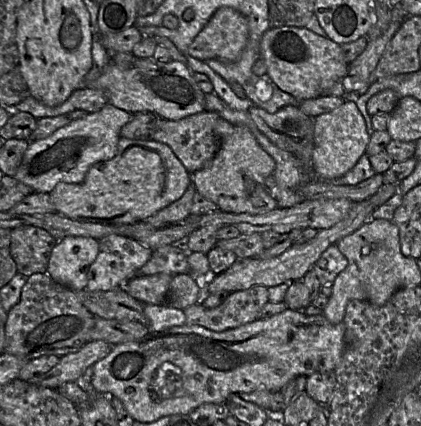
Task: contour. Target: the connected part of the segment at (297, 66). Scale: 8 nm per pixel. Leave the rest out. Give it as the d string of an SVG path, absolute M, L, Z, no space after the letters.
M282 26L268 29L261 38L260 53L267 65L268 76L281 90L293 95L298 101L328 96L328 90L348 71L349 64L343 58L341 45L306 27Z

